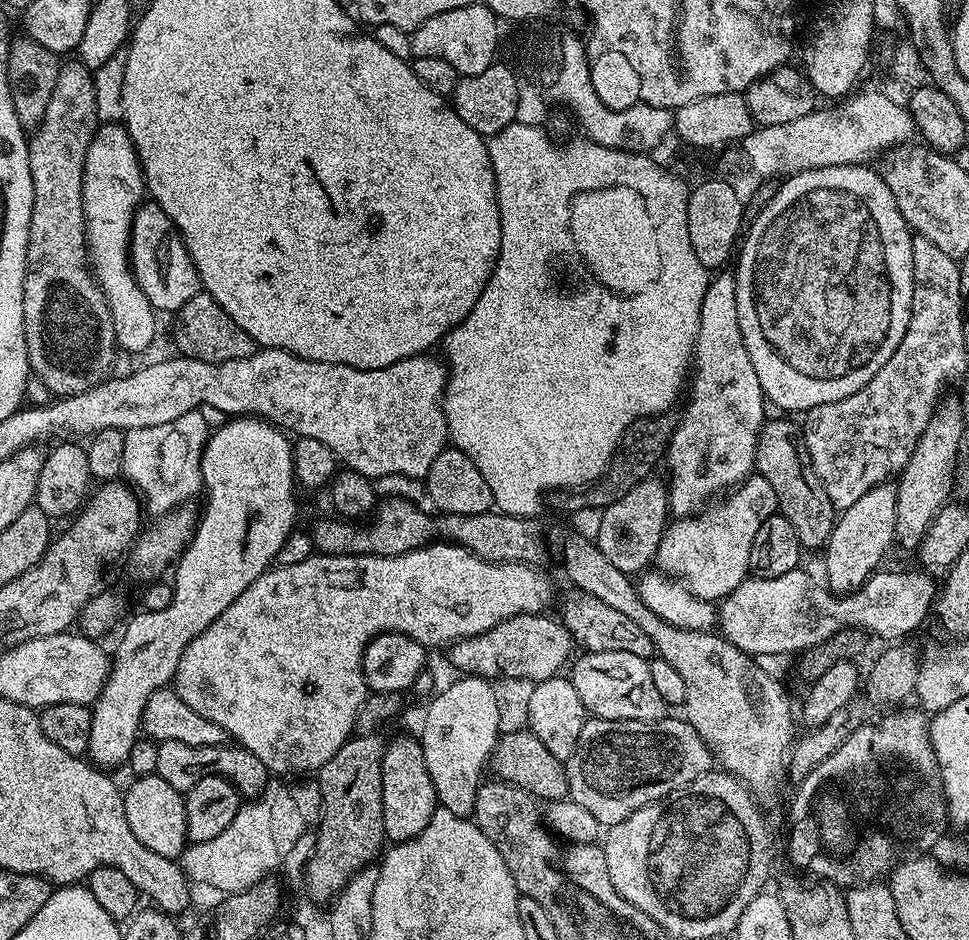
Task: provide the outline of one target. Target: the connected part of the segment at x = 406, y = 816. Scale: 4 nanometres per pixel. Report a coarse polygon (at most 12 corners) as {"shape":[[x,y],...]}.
{"shape":[[388,740],[382,766],[384,835],[401,844],[438,807],[421,741]]}

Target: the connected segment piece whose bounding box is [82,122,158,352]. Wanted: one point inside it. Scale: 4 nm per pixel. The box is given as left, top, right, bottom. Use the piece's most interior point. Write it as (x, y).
(113, 188)

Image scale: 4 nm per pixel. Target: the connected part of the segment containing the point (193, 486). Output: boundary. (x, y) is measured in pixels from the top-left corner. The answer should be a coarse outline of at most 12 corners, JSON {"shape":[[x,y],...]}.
{"shape":[[197,411],[124,432],[122,472],[149,517],[201,491]]}

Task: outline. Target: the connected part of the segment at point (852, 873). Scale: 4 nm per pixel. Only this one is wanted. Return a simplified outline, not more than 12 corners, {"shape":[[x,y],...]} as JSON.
{"shape":[[929,717],[861,723],[799,781],[788,856],[841,890],[949,823]]}

